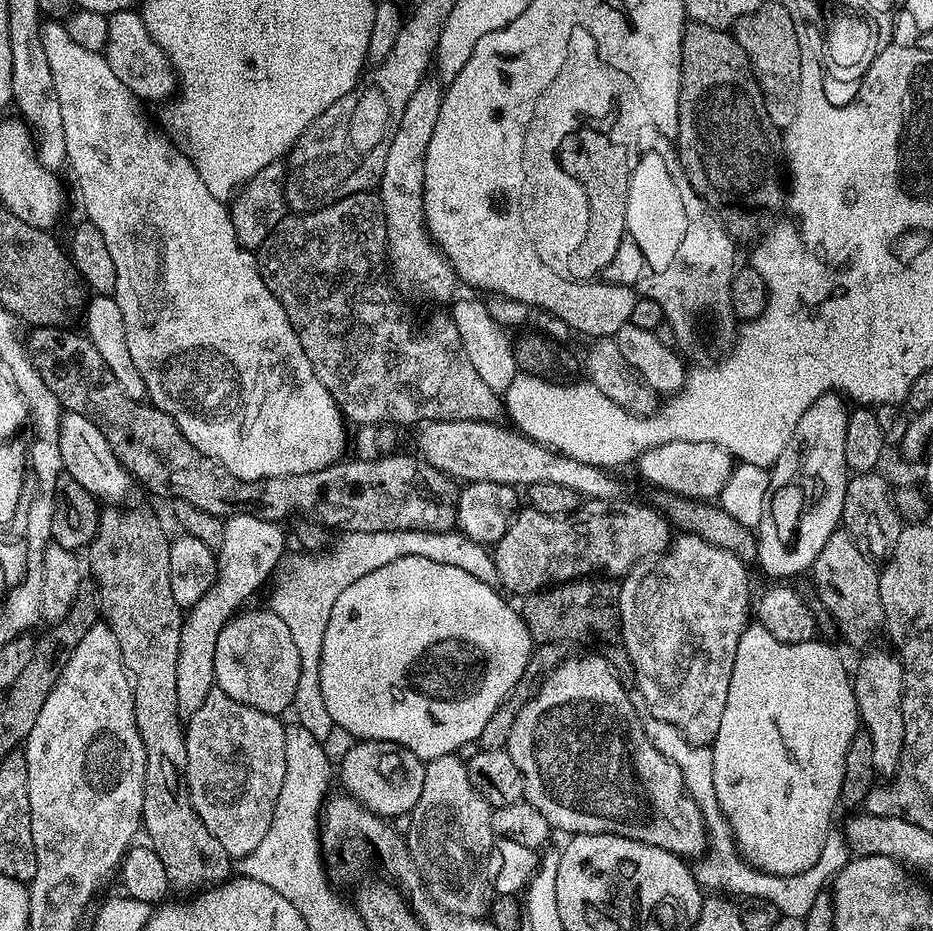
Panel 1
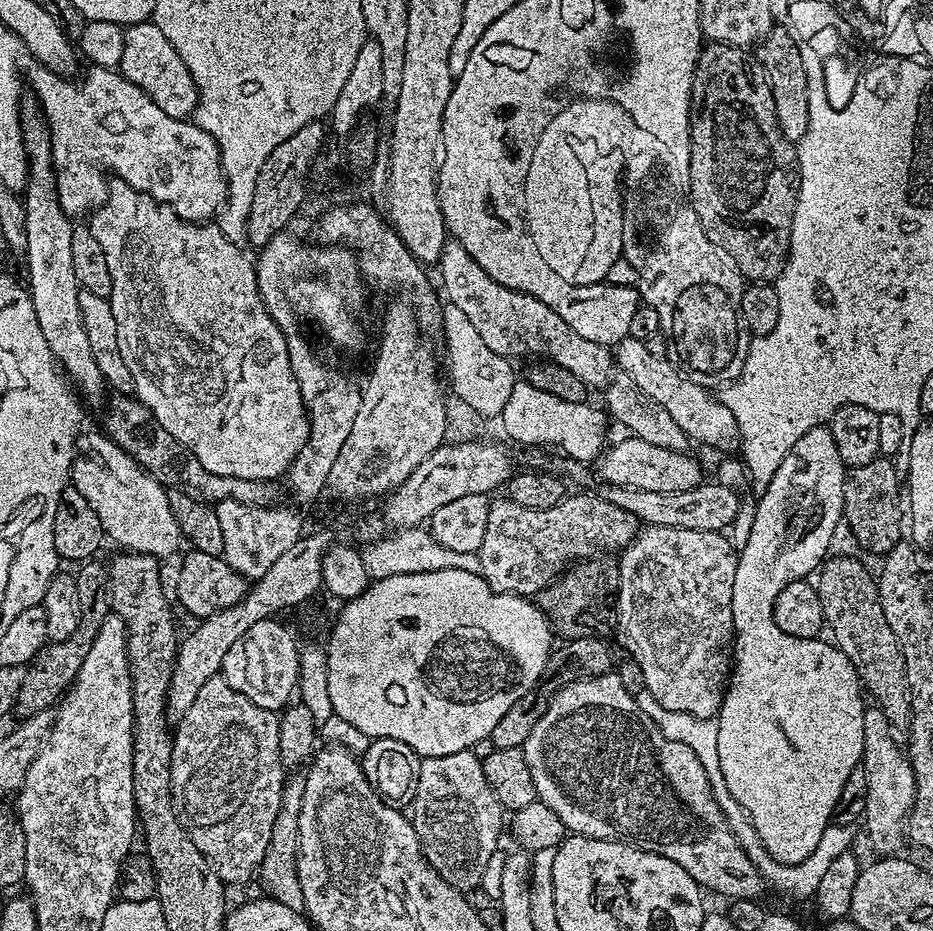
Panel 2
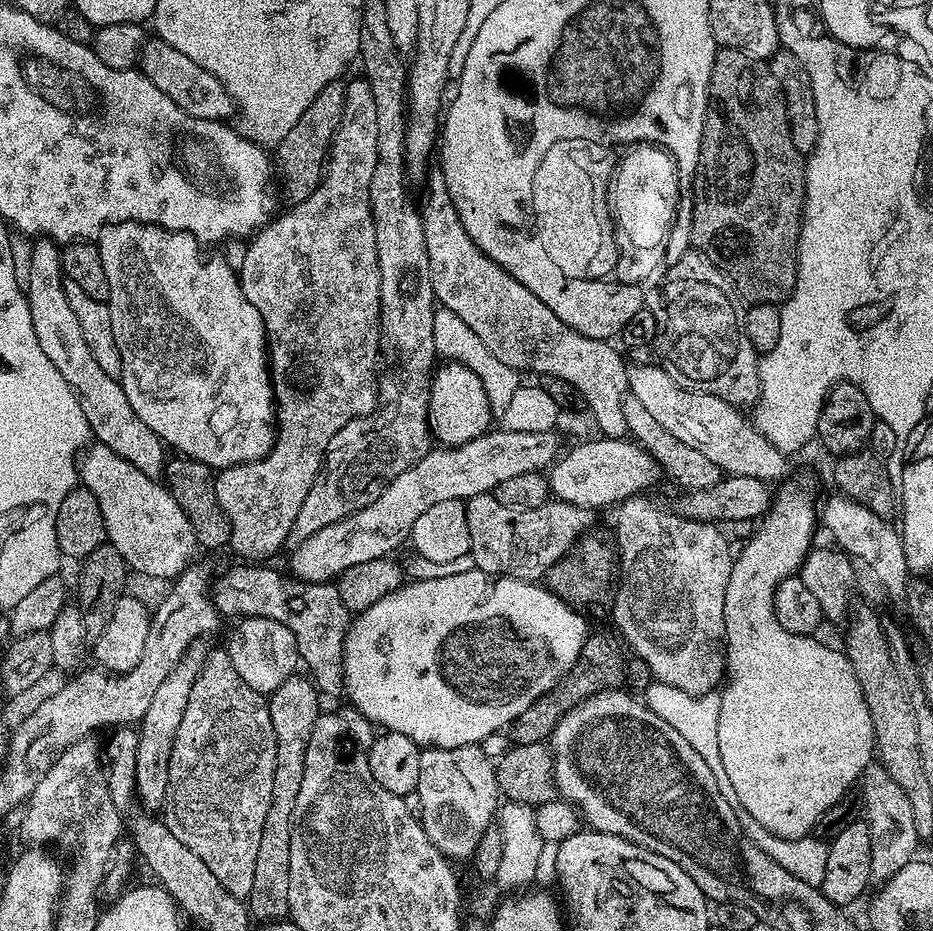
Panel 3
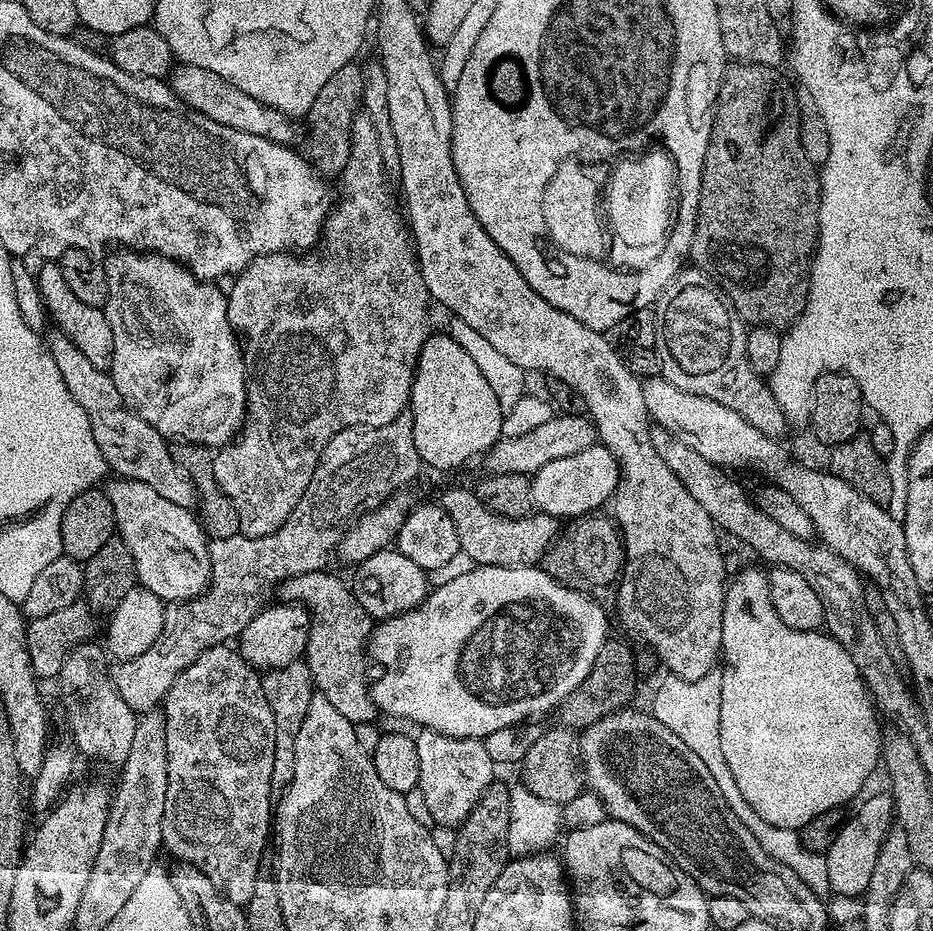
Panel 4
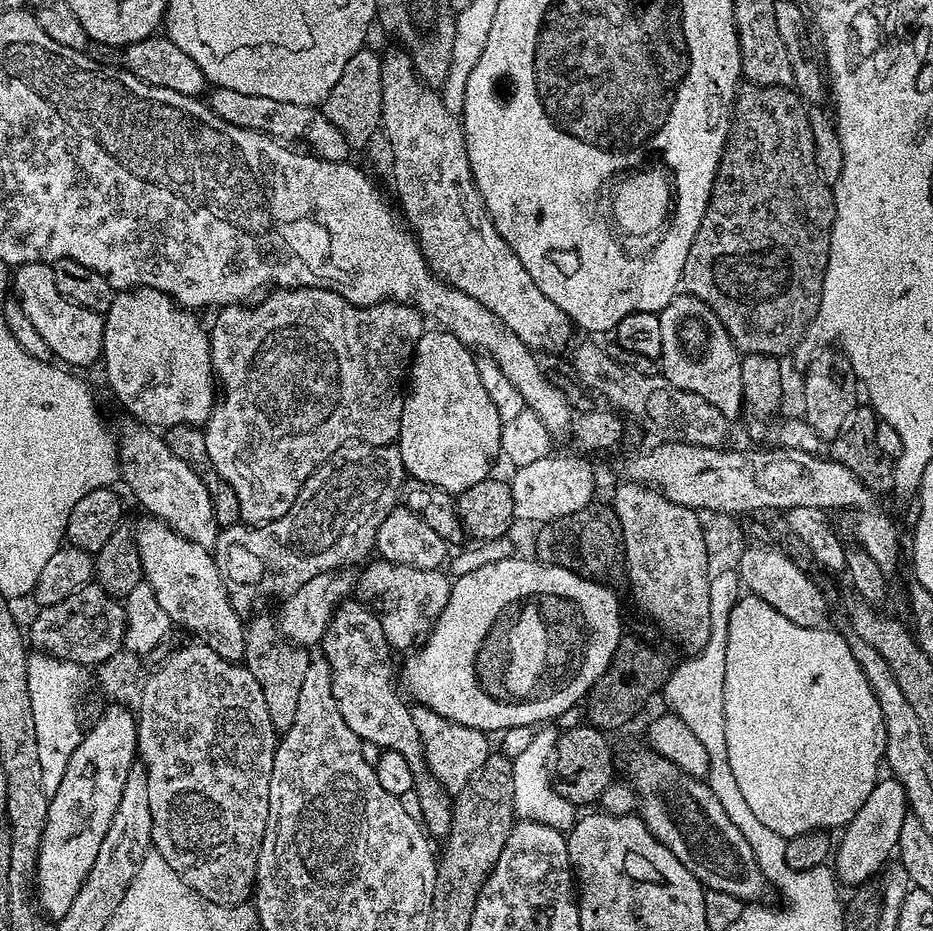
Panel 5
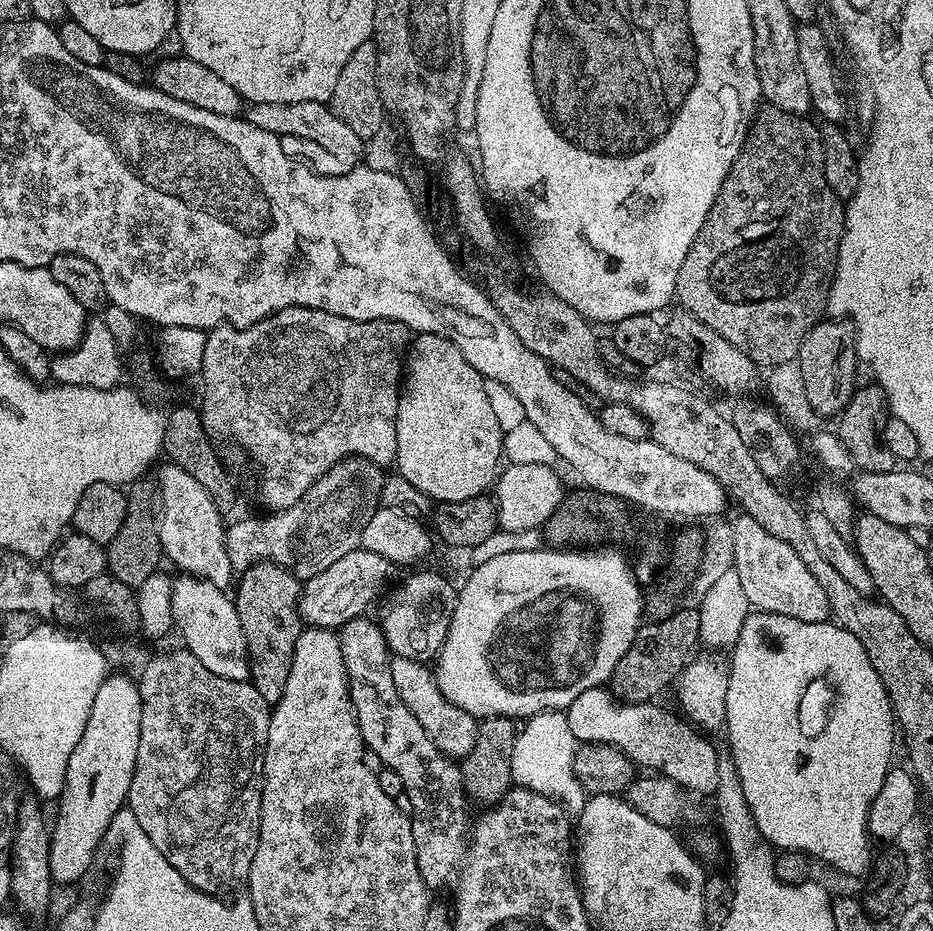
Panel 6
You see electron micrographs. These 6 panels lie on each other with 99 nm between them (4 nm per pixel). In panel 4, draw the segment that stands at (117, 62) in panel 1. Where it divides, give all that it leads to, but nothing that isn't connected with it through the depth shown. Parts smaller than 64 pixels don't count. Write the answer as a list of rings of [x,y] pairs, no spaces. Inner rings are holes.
[[[177,63],[170,73],[170,87],[183,104],[190,106],[198,114],[206,114],[206,118],[214,118],[214,122],[222,122],[234,130],[242,130],[242,134],[261,136],[275,144],[292,146],[297,143],[297,121],[293,117],[258,102],[258,98],[250,98],[250,94],[238,90],[238,86],[230,86],[226,78],[218,78],[218,74],[202,66]]]

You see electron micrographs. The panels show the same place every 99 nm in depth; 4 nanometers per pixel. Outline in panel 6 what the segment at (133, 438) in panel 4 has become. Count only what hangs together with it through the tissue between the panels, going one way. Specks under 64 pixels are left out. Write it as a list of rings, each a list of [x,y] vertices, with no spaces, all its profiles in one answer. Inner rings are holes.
[[[164,462],[157,470],[154,484],[158,489],[158,527],[163,555],[167,559],[169,556],[181,573],[210,582],[218,589],[227,589],[227,584],[233,583],[234,569],[226,550],[226,520],[218,506],[214,506],[214,498],[186,470],[171,462]]]

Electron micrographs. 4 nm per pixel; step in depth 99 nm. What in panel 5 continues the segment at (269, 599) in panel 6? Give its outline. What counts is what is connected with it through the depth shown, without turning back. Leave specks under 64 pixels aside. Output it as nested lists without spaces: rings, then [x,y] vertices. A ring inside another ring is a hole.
[[[253,615],[247,621],[244,630],[244,667],[254,674],[258,686],[262,686],[262,698],[266,698],[266,710],[270,714],[270,722],[276,727],[277,733],[283,734],[290,730],[290,722],[294,722],[294,710],[298,710],[298,693],[302,690],[302,681],[306,679],[306,666],[310,659],[309,649],[299,644],[293,644],[280,632],[280,626],[275,615]]]

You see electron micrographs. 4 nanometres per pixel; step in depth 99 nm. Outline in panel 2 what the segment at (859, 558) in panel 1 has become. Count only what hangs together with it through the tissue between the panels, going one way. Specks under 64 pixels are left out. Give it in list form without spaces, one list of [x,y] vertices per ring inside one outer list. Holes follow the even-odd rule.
[[[834,556],[825,559],[824,563],[820,565],[818,569],[820,580],[815,581],[816,593],[822,602],[827,631],[829,633],[832,631],[831,639],[836,647],[842,650],[842,654],[846,654],[846,658],[850,658],[867,695],[871,699],[872,696],[876,699],[873,700],[875,707],[882,710],[882,714],[891,722],[893,729],[907,729],[908,723],[912,720],[912,697],[907,686],[906,670],[902,651],[898,646],[898,638],[894,638],[894,633],[890,630],[889,623],[886,622],[886,614],[882,614],[882,602],[877,581],[874,579],[873,573],[871,576],[864,569],[862,561],[855,560],[852,556]]]

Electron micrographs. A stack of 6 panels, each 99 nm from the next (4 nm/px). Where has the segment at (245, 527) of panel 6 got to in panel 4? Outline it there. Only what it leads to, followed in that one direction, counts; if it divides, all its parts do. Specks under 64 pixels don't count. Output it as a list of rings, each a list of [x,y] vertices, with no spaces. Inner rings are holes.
[[[401,418],[377,428],[347,428],[334,434],[320,456],[318,466],[310,478],[310,486],[306,486],[302,498],[298,498],[298,506],[294,506],[290,518],[286,518],[286,522],[282,522],[282,526],[278,526],[274,534],[255,538],[237,534],[230,538],[209,540],[208,557],[212,578],[204,595],[194,600],[169,603],[162,618],[162,632],[158,634],[158,638],[154,638],[150,650],[138,654],[138,658],[130,658],[115,665],[117,668],[111,673],[112,684],[120,690],[126,706],[130,706],[137,714],[153,711],[163,701],[178,674],[186,670],[186,666],[194,663],[207,648],[228,644],[239,637],[240,632],[260,613],[261,608],[269,603],[268,595],[271,592],[273,595],[277,586],[292,576],[325,571],[329,567],[328,555],[337,551],[337,545],[348,526],[365,512],[375,510],[388,497],[408,486],[406,484],[419,474],[420,468],[422,469],[422,461],[414,446],[411,419]]]

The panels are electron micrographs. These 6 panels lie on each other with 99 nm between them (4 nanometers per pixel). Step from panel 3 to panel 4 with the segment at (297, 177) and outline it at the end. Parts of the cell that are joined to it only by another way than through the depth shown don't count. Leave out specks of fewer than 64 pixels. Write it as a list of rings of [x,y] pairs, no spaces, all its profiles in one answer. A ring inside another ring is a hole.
[[[356,62],[342,66],[342,70],[338,70],[338,74],[333,74],[326,86],[318,90],[318,98],[314,98],[314,106],[310,106],[306,117],[308,136],[312,139],[308,144],[306,156],[309,161],[318,165],[321,173],[338,174],[346,166],[346,158],[350,156],[352,118],[361,111],[363,99],[364,70]]]

